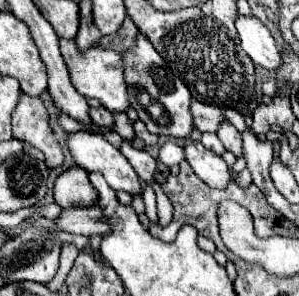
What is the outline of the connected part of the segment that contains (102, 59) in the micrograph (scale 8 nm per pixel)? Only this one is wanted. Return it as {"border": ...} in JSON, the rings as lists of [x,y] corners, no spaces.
{"border":[[[61,39],[59,45],[61,45],[61,55],[69,69],[71,83],[85,99],[99,99],[103,103],[103,107],[109,111],[125,111],[129,107],[127,85],[123,81],[123,59],[117,51],[109,51],[99,45],[89,47],[87,51],[79,51],[79,47],[75,45],[73,39],[69,39],[69,41]]]}

